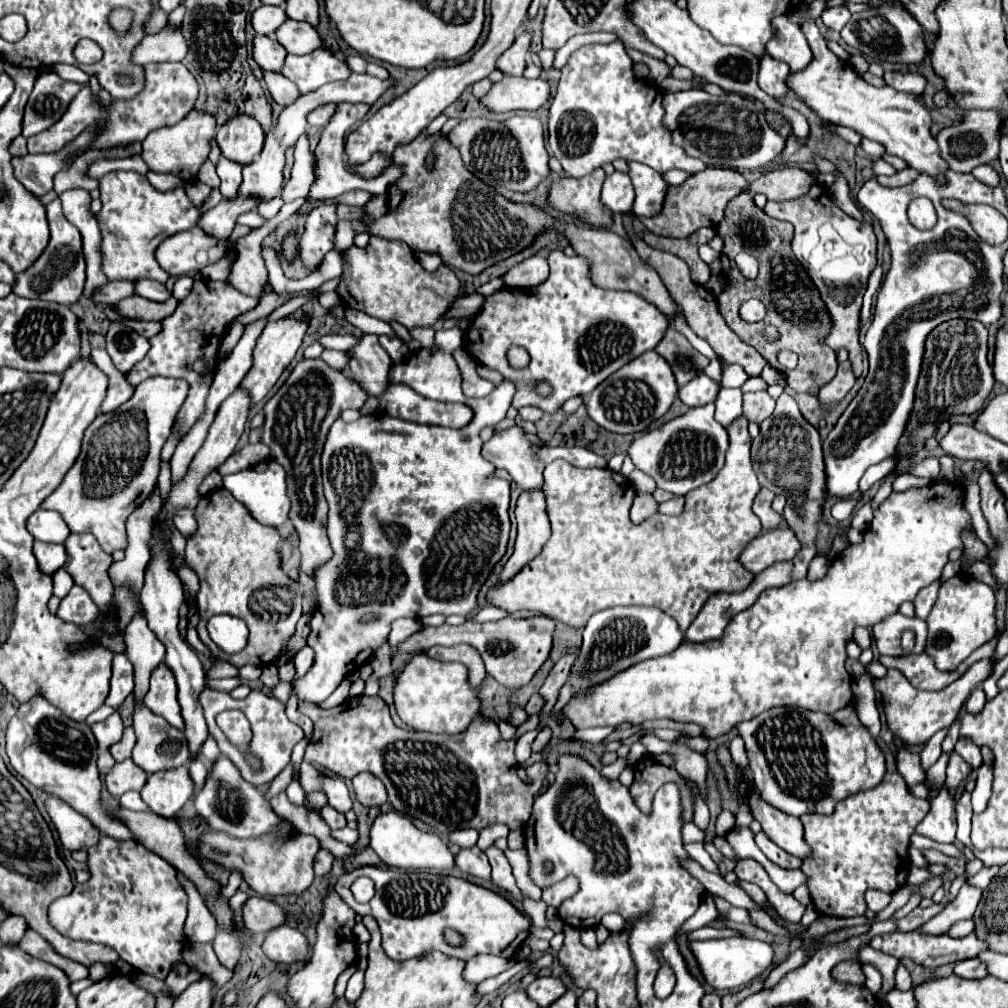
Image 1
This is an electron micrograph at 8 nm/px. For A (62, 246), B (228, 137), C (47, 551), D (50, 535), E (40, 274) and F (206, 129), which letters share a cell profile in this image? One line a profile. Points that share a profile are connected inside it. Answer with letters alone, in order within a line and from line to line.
A E
B
C
D
F

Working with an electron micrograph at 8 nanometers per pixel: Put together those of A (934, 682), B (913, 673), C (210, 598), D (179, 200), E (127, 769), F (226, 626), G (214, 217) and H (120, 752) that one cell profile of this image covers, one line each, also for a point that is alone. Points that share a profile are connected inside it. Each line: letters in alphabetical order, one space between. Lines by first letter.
A B
C
D
E
F
G
H

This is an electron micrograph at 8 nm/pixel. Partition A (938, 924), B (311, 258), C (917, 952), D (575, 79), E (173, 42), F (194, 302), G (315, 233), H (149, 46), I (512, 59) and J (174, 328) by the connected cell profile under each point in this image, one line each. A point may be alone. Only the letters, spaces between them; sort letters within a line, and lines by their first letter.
A
B G
C
D
E H
F J
I

